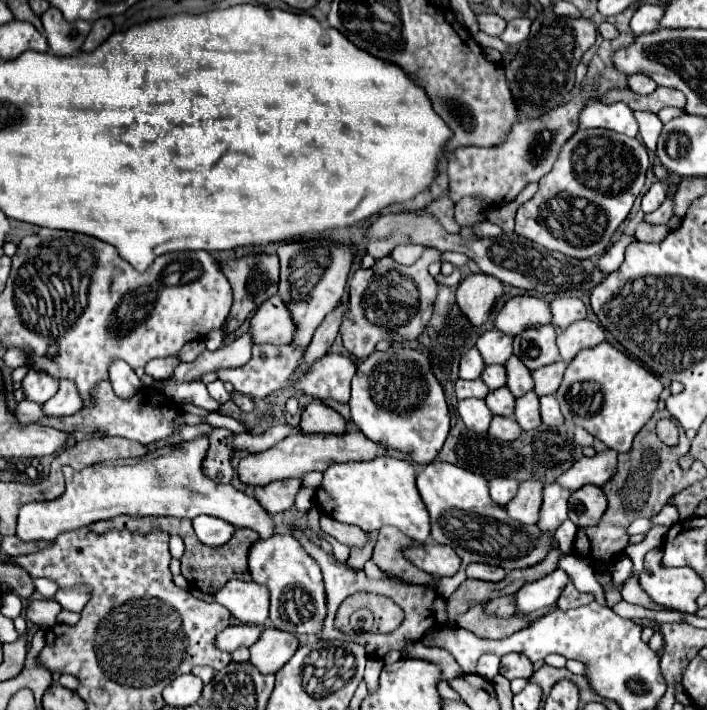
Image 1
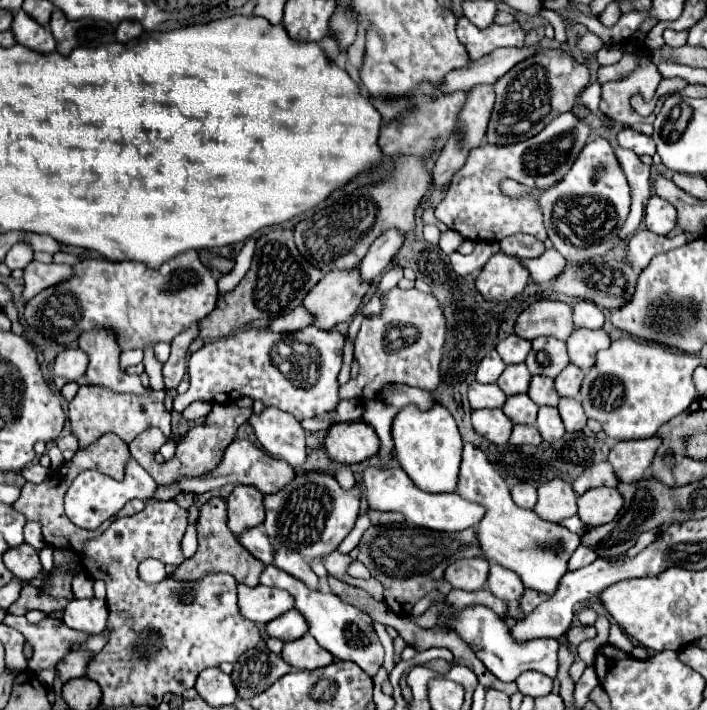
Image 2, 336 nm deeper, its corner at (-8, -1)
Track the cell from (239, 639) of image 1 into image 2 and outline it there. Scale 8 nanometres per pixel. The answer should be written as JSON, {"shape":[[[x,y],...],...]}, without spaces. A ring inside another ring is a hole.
{"shape":[[[292,609],[284,613],[280,619],[274,619],[272,623],[268,623],[266,633],[282,641],[294,641],[294,639],[300,639],[304,633],[308,633],[308,623],[298,609]]]}

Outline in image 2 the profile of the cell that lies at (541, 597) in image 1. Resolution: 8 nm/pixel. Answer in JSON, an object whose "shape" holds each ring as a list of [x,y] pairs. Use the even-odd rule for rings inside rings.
{"shape":[[[580,545],[580,547],[576,549],[576,553],[572,555],[572,559],[570,559],[570,563],[568,563],[568,569],[574,571],[574,569],[580,569],[580,567],[586,567],[586,565],[590,565],[596,557],[598,557],[598,555],[596,555],[594,549],[590,549],[590,547],[586,547],[586,545]]]}

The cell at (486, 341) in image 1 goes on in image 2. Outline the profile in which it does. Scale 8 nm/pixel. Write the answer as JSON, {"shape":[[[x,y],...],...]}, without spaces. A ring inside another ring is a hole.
{"shape":[[[510,335],[510,337],[506,337],[504,341],[498,343],[496,351],[500,353],[502,361],[504,361],[506,365],[510,365],[510,363],[524,363],[530,347],[532,347],[530,341],[522,339],[522,337],[518,337],[518,335]]]}

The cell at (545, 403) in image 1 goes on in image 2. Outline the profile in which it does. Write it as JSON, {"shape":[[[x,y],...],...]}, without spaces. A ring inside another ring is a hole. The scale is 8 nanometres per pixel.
{"shape":[[[562,397],[560,399],[560,405],[558,405],[558,411],[562,415],[562,421],[564,421],[568,433],[576,433],[576,431],[582,431],[586,427],[586,421],[588,419],[584,415],[582,405],[576,399]]]}

